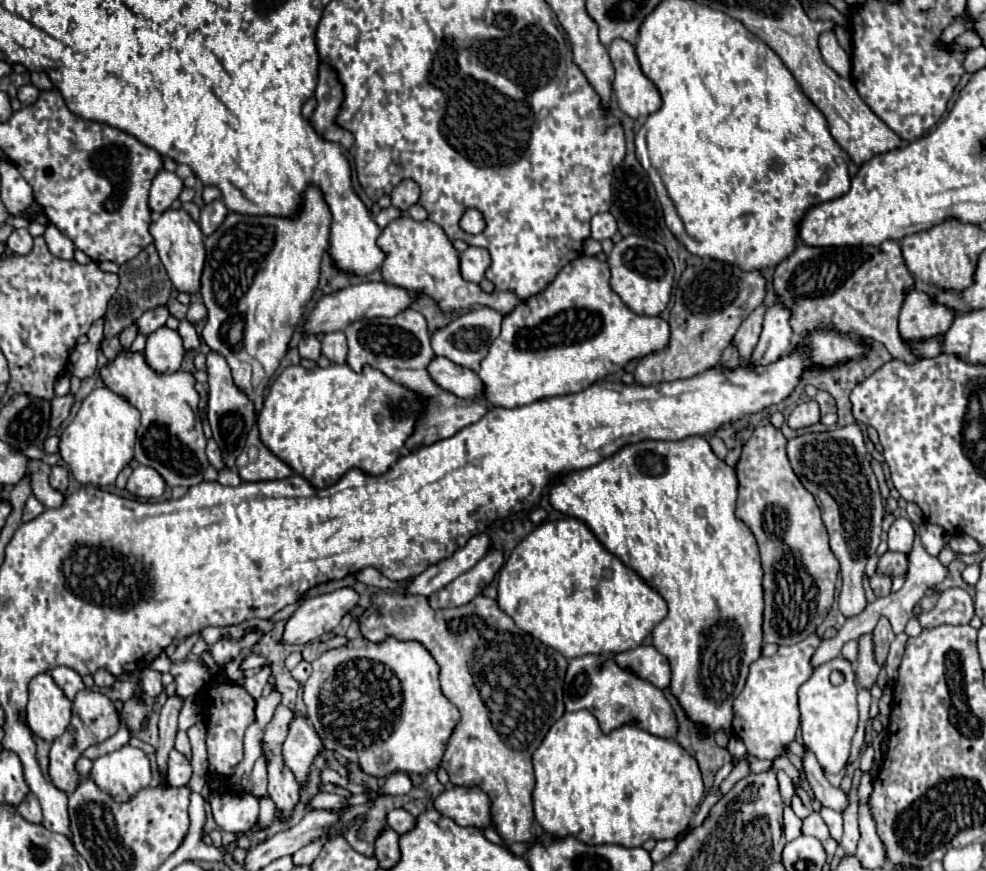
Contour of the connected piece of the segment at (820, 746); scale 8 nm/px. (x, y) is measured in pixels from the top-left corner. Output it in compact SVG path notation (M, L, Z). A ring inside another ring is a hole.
M838 656L814 670L810 680L798 690L798 704L800 704L800 730L804 738L804 746L816 754L824 772L836 774L846 766L852 736L858 724L858 702L856 702L856 682L854 682L854 668L846 658ZM832 670L840 670L844 674L844 682L840 686L832 686L828 676Z

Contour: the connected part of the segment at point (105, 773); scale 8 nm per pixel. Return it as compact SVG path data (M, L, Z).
M126 744L110 754L96 758L90 778L98 784L100 790L124 802L140 788L148 786L152 774L148 756L140 748Z

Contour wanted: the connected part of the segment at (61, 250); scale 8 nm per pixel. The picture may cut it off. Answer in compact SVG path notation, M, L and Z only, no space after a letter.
M54 224L46 226L44 240L46 240L46 244L48 244L48 248L50 248L50 252L54 256L64 258L64 260L72 260L72 256L74 256L74 244Z

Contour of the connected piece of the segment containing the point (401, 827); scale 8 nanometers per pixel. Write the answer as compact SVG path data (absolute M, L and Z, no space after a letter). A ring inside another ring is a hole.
M394 808L386 814L386 824L398 832L398 834L404 834L408 832L412 826L414 826L414 816L410 812L406 812L404 808Z

